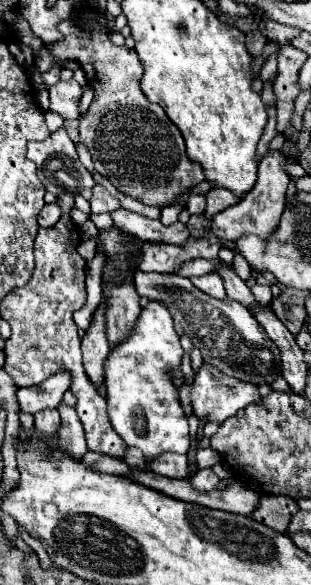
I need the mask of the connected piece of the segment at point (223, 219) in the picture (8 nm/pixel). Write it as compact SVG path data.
M268 152L258 166L258 180L256 180L256 186L252 188L252 192L248 192L248 196L244 196L236 206L230 206L224 212L218 212L212 218L214 236L218 240L236 242L240 236L254 234L254 236L260 236L262 240L268 240L268 236L272 236L272 232L276 230L276 224L280 224L280 216L286 208L284 194L286 194L288 182L290 182L290 178L284 172L282 152Z

